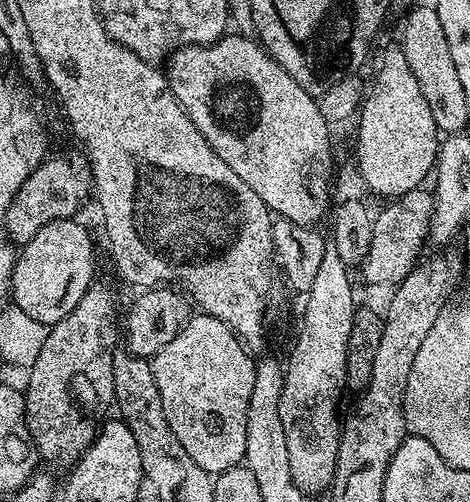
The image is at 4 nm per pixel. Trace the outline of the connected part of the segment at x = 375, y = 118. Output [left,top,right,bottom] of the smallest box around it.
[357,47,440,199]

